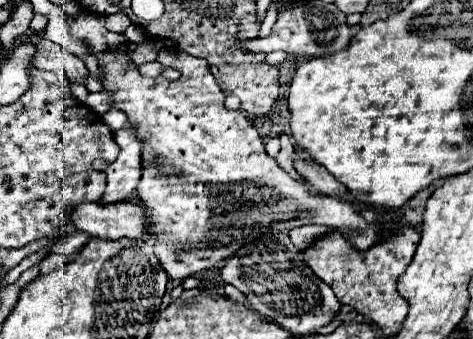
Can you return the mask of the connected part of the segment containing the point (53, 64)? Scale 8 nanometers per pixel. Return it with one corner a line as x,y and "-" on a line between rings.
38,34
24,36
22,42
36,42
36,52
32,54
32,64
36,68
50,70
50,72
56,72
56,74
62,72
68,80
76,80
76,82
84,84
88,70
78,56
66,52
62,46
46,40

